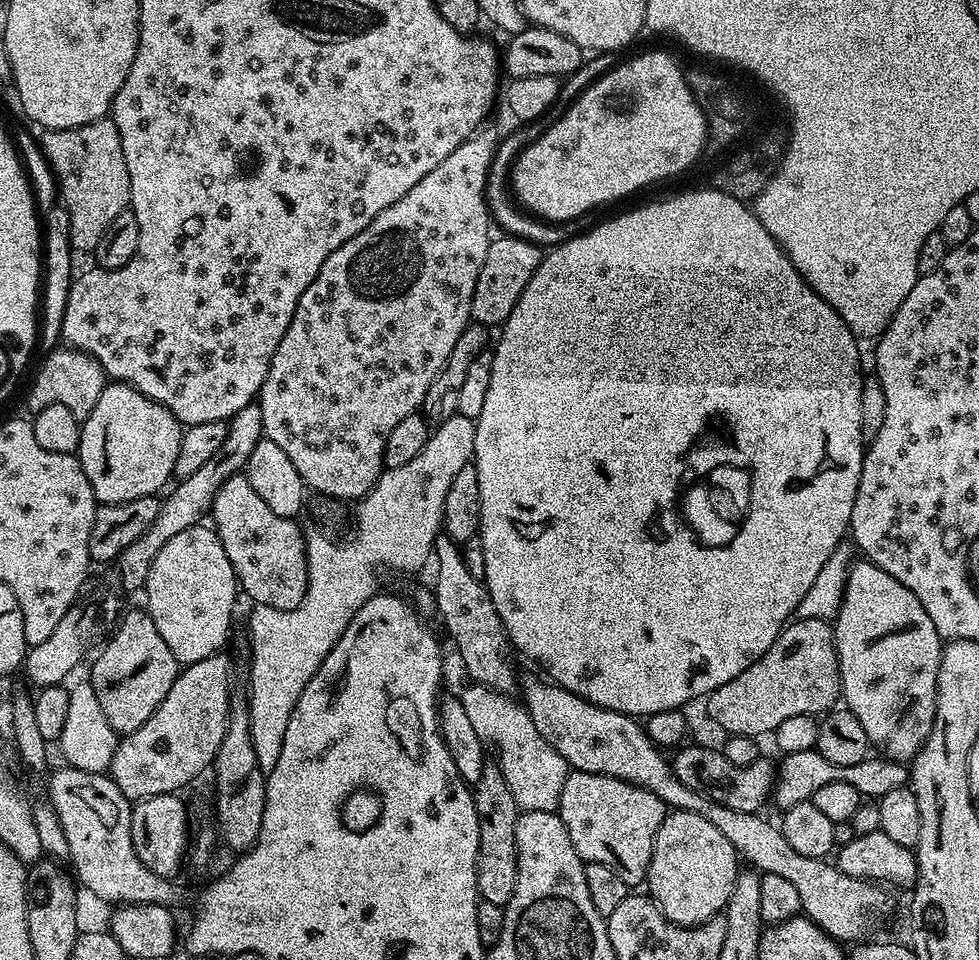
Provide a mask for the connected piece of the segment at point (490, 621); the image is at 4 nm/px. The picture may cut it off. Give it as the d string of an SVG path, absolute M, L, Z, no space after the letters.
M447 534L436 537L435 564L435 611L440 614L449 636L456 643L456 652L460 655L465 670L468 671L470 678L468 680L488 687L491 691L515 693L518 688L517 657L514 655L512 641L508 638L508 632L504 629L502 618L490 598L483 579L470 574L461 545L453 542Z

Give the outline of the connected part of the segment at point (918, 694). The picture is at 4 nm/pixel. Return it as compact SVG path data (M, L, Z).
M869 560L861 561L855 561L849 567L844 600L840 604L840 613L834 617L842 700L854 718L862 722L866 738L873 749L881 748L879 751L889 760L908 762L920 753L920 747L928 741L934 726L942 641L922 602L918 602L918 598L910 594L910 590L906 590L898 578L886 574Z

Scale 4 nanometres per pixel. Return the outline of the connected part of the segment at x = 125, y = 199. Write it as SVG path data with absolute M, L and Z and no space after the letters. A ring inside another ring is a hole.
M105 118L66 130L45 128L39 133L38 148L41 153L44 151L56 175L60 200L68 211L66 231L73 253L95 253L110 222L114 222L130 204L130 174L126 170L126 154L122 154L118 126L114 126L111 118Z

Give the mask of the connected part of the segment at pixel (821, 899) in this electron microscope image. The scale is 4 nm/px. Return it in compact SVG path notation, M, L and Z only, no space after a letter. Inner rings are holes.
M528 676L524 680L523 677L522 692L523 688L522 703L530 718L546 742L565 759L569 769L625 780L650 790L650 794L658 794L669 809L700 812L706 822L714 822L714 826L718 826L719 832L742 857L743 863L744 860L748 863L745 865L751 866L757 873L779 874L781 878L794 882L800 895L801 913L832 940L863 941L871 937L868 935L883 922L888 912L888 896L881 885L871 880L850 878L850 874L842 874L842 870L827 859L806 858L806 854L798 854L798 850L786 842L779 827L763 820L763 815L724 808L682 786L669 757L656 747L645 725L637 717L599 708L562 685L544 678L539 680L536 676Z

